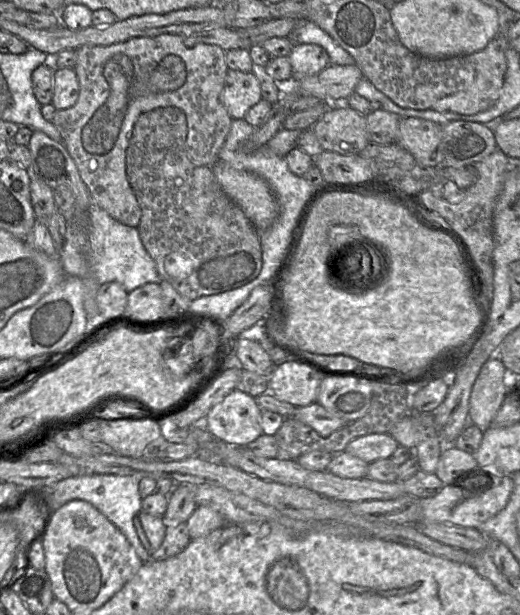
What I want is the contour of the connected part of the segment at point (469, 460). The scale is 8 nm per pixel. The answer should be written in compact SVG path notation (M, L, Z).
M451 445L442 451L434 474L444 485L452 485L477 467L478 464L474 456Z

